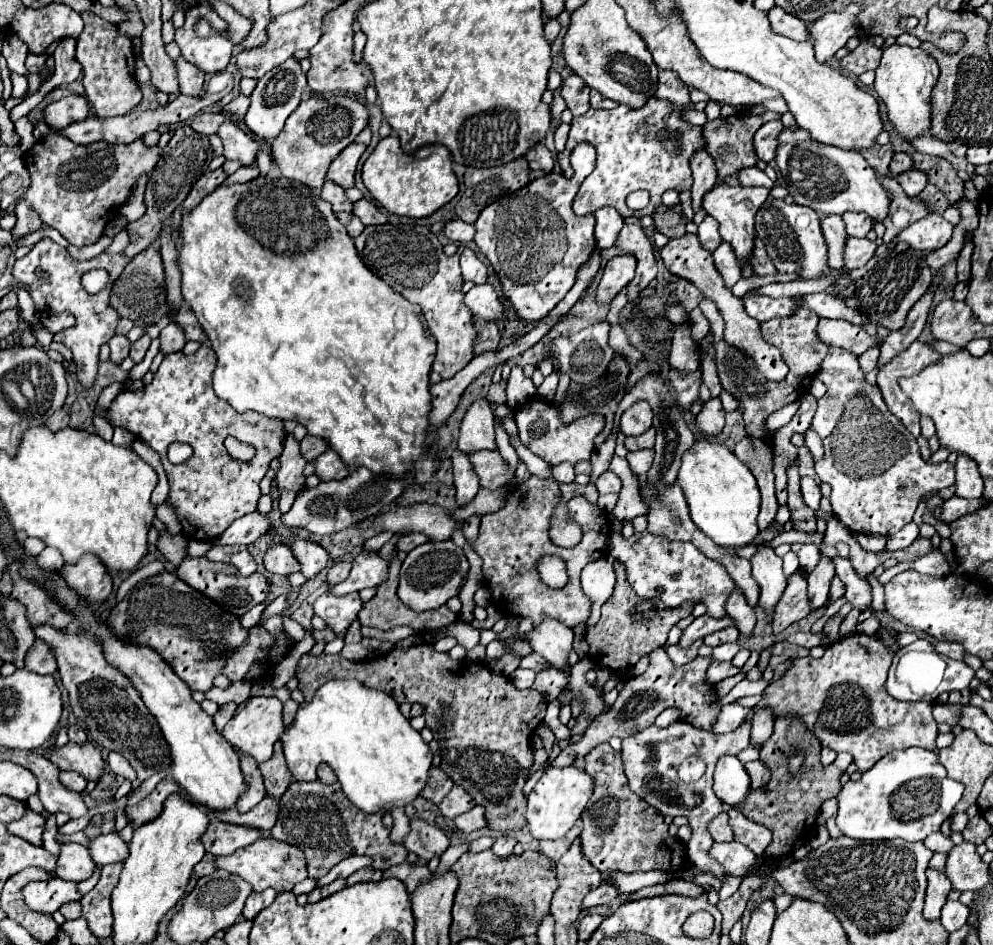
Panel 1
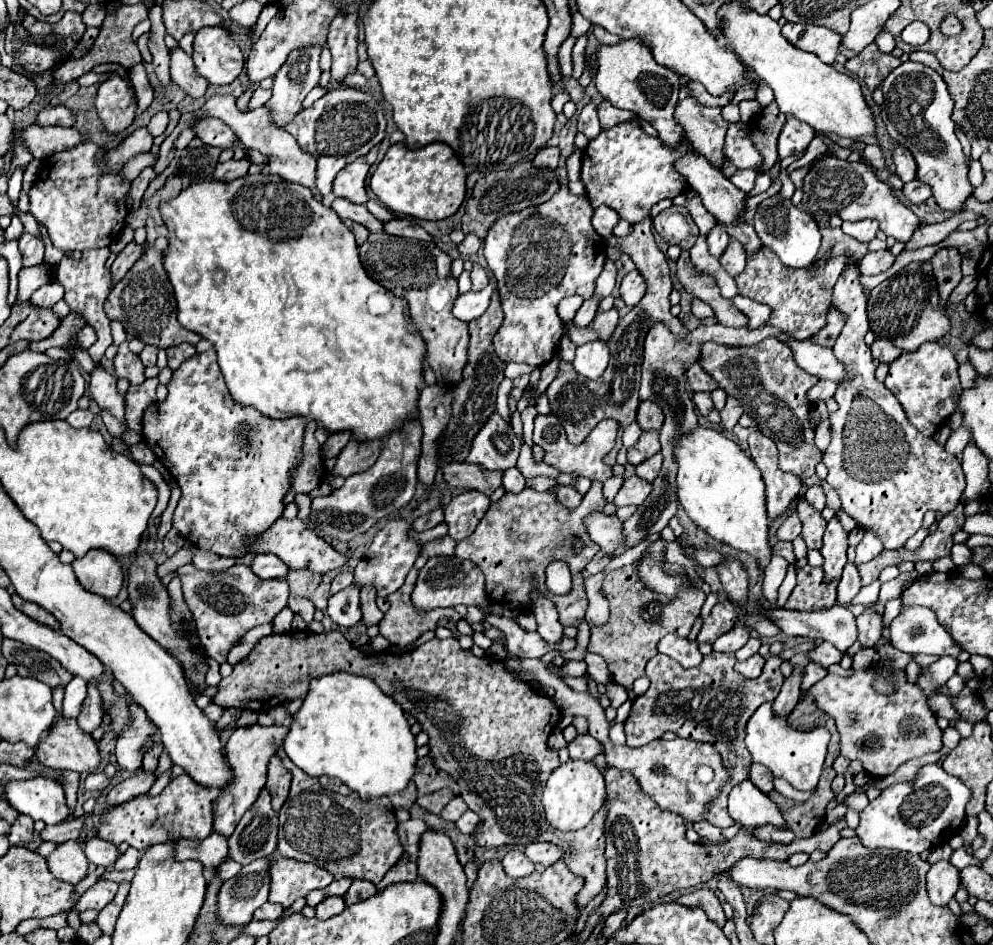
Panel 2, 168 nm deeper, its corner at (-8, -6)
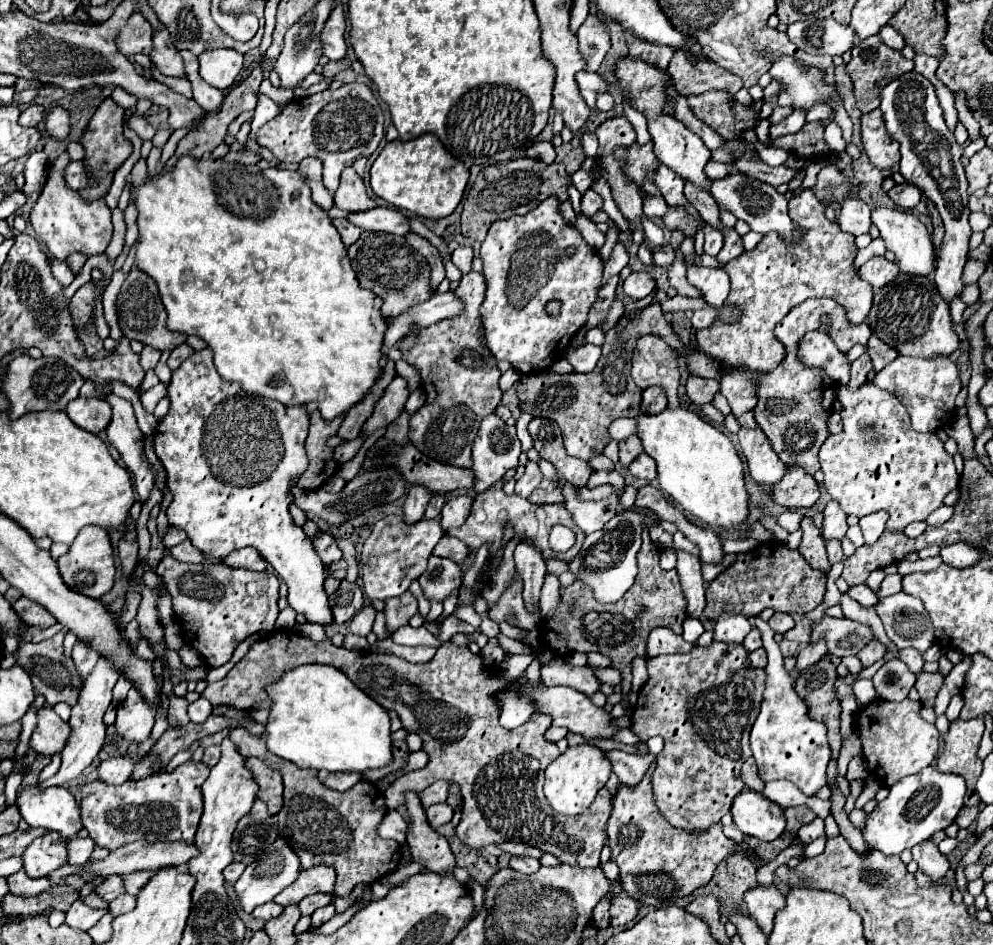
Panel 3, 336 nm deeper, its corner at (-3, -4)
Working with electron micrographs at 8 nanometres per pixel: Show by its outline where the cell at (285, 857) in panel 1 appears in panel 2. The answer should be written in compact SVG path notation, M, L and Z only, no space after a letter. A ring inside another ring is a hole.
M271 858L269 902L283 904L283 908L289 908L297 898L307 896L311 890L327 888L333 882L333 876L315 864L291 858Z

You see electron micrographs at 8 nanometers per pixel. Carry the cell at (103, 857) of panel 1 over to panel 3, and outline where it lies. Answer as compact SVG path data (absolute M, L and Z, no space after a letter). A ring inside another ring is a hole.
M70 838L66 842L66 850L68 850L68 864L74 866L82 866L90 860L90 854L94 850L96 842L92 838Z

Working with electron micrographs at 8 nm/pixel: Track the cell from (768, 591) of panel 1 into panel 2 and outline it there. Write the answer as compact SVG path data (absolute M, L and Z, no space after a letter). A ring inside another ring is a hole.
M697 426L689 436L679 438L675 458L679 464L677 496L687 516L711 538L725 542L735 550L755 552L751 556L757 560L759 570L765 572L773 552L767 544L769 518L765 508L765 484L755 462L733 440L705 426Z

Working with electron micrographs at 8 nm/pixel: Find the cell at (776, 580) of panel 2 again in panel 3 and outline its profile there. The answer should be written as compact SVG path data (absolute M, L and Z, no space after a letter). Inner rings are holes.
M756 618L756 628L762 634L764 648L768 652L766 666L766 690L760 714L750 732L752 756L758 764L758 774L764 782L770 780L790 780L806 796L814 796L820 788L826 786L826 766L830 760L830 746L826 740L826 724L816 722L808 716L806 702L796 694L792 676L784 670L784 656L774 640L774 630L768 622Z

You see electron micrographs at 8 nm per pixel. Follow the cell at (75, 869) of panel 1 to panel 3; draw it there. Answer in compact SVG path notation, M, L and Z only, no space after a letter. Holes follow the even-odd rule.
M46 832L24 850L22 862L30 878L48 876L52 870L66 864L66 840L58 832Z

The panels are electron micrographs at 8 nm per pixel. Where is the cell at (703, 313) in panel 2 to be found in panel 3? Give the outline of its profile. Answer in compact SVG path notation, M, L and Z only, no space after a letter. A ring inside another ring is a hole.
M678 256L676 262L672 262L668 266L668 282L672 288L676 288L676 292L680 296L688 296L688 298L700 296L700 292L692 284L688 284L688 280L686 280L686 268L682 266L682 256Z

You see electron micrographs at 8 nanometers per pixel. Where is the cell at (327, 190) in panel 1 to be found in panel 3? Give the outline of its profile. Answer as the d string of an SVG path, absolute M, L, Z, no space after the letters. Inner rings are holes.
M374 208L362 214L348 214L346 218L350 218L350 222L354 222L362 230L378 230L396 236L406 236L412 232L410 220L394 208Z

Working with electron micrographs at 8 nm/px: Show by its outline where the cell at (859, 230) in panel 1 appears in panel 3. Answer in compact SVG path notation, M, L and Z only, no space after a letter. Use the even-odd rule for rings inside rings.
M850 198L850 202L842 204L842 210L838 214L838 224L848 234L866 234L872 226L870 220L870 208L860 198Z

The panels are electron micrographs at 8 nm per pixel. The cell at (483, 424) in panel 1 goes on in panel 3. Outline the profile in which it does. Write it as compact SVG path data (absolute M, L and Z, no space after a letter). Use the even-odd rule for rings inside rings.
M496 414L486 416L472 446L476 494L482 494L496 480L502 480L510 466L518 466L518 458L520 440L516 438L516 428L502 422Z

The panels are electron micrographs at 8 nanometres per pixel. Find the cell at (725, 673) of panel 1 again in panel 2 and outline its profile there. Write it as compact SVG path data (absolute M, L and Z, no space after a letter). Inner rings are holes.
M755 654L755 656L751 656L745 662L737 662L735 664L735 672L739 672L745 678L757 678L761 674L763 664L765 664L765 658L761 658L759 654Z

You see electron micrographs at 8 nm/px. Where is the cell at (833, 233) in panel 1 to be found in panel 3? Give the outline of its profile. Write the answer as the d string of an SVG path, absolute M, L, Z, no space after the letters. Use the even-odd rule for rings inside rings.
M866 382L862 388L854 392L848 390L848 386L840 386L838 400L844 404L842 410L844 432L830 436L820 448L820 464L824 472L826 492L832 496L832 500L840 502L846 514L854 514L862 518L878 510L888 510L890 520L886 524L886 530L902 532L910 522L926 520L930 512L942 506L944 496L950 490L958 488L958 478L960 478L956 474L952 456L944 450L938 436L934 432L920 434L912 430L906 406L890 392L876 388L872 382Z

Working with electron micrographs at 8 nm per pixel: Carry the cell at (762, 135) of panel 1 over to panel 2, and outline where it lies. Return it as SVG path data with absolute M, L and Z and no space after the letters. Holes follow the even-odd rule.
M795 118L787 120L787 124L783 126L781 134L779 134L779 158L787 158L787 156L795 156L807 150L809 142L813 140L815 132L811 130L809 124L803 124Z

